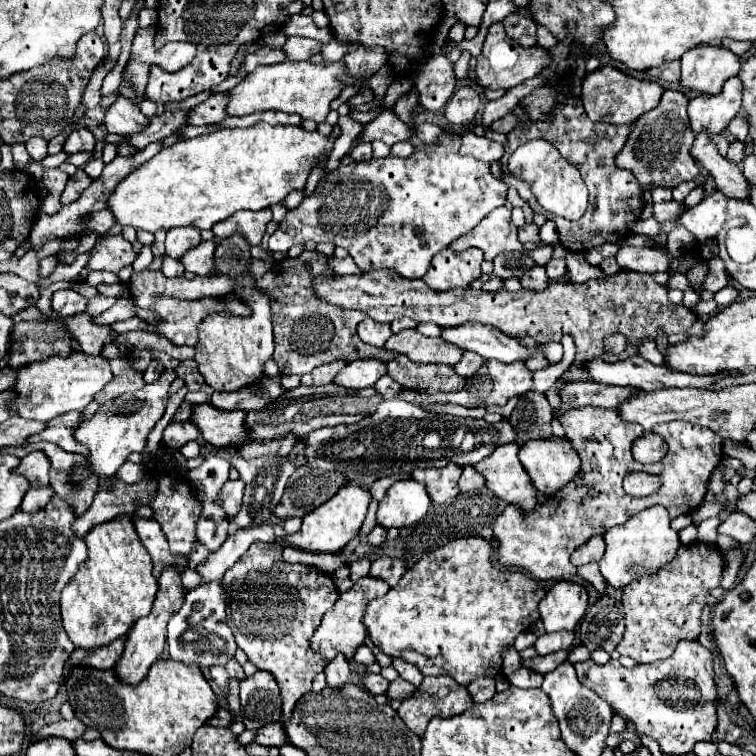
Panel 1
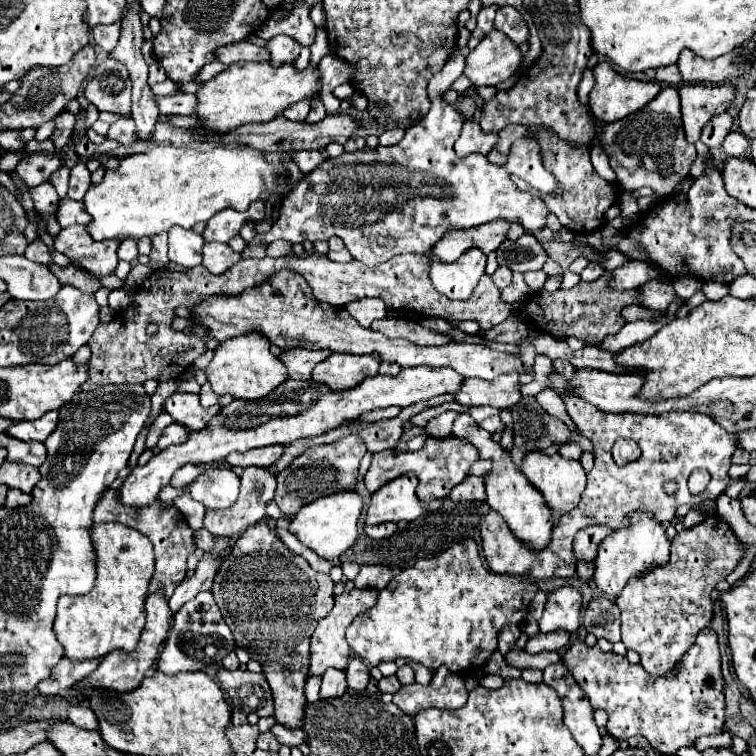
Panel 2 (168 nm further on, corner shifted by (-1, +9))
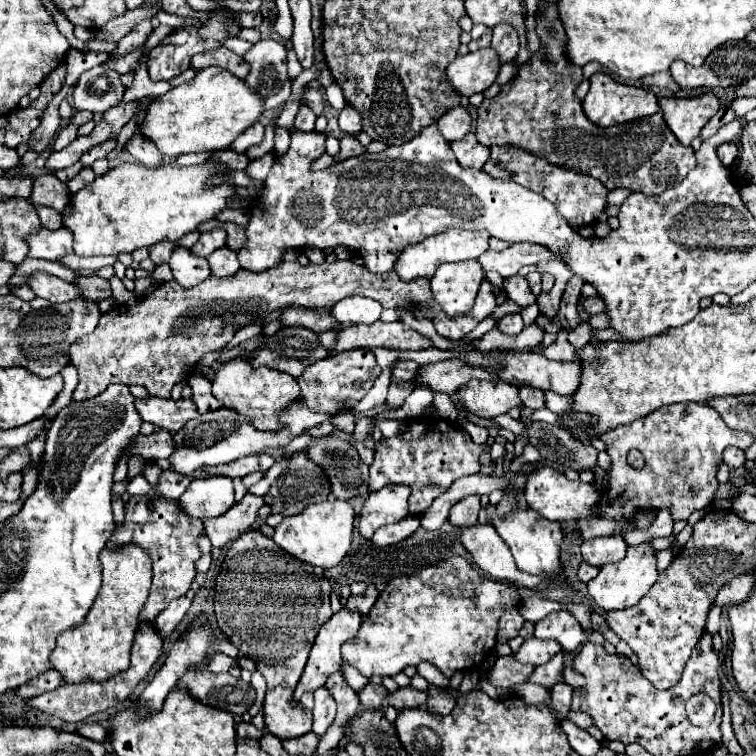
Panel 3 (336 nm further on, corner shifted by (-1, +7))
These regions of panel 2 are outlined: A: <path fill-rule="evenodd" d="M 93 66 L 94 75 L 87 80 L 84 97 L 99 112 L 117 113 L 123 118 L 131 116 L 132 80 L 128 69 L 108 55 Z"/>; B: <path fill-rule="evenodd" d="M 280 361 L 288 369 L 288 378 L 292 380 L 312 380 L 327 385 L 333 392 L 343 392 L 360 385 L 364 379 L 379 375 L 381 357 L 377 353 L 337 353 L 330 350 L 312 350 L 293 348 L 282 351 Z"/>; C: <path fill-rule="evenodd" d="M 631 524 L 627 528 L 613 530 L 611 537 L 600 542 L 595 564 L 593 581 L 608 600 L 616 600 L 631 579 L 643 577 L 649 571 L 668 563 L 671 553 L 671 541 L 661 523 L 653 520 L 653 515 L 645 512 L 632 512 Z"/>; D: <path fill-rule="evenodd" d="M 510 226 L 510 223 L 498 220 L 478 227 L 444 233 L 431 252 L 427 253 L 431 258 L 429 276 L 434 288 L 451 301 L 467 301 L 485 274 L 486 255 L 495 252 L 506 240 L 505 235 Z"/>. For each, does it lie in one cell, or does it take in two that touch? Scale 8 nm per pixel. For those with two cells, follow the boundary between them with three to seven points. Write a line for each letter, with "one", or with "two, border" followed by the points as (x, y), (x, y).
A: one
B: two, border (331, 352), (311, 371), (311, 379)
C: one
D: two, border (486, 254), (479, 248), (472, 247), (449, 262), (443, 262), (436, 257), (431, 258)

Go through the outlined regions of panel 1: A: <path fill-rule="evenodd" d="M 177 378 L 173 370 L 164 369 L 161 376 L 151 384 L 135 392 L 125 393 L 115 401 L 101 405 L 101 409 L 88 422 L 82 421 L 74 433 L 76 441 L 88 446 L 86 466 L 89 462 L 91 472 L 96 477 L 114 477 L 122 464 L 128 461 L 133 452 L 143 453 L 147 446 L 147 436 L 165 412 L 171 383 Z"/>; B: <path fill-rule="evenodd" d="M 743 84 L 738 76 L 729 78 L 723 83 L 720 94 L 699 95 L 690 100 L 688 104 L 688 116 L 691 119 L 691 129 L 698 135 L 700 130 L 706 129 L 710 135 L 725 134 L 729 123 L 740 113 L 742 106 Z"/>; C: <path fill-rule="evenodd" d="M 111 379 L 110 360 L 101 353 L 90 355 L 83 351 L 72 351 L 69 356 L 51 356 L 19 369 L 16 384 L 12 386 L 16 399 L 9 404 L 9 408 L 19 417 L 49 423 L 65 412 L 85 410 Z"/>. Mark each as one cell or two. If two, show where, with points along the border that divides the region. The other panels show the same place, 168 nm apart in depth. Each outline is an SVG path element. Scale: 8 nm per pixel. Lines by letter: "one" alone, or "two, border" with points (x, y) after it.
A: one
B: one
C: one

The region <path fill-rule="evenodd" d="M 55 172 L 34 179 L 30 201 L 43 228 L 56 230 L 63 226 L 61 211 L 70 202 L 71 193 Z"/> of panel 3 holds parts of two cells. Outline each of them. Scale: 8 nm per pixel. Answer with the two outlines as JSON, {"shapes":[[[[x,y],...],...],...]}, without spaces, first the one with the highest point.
{"shapes":[[[[53,171],[34,179],[30,201],[33,204],[45,205],[61,212],[70,202],[71,193],[67,184],[60,181],[54,174]]],[[[34,204],[36,214],[40,218],[40,222],[43,228],[56,230],[63,226],[63,215],[61,212],[52,210],[52,208],[45,205]]]]}

